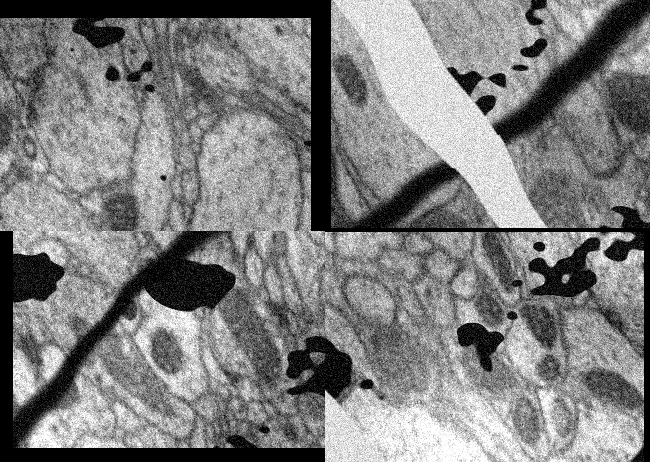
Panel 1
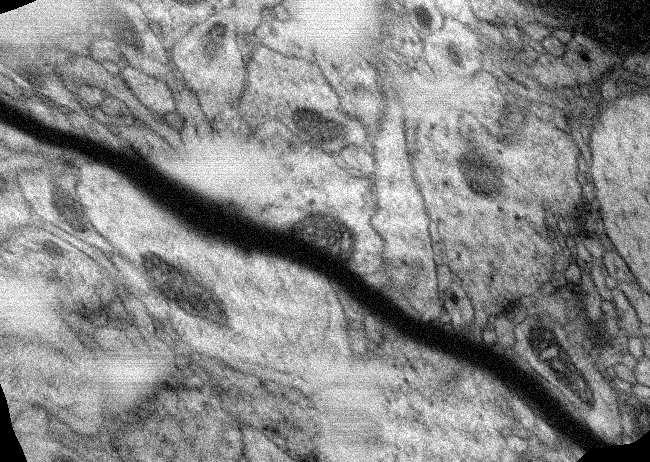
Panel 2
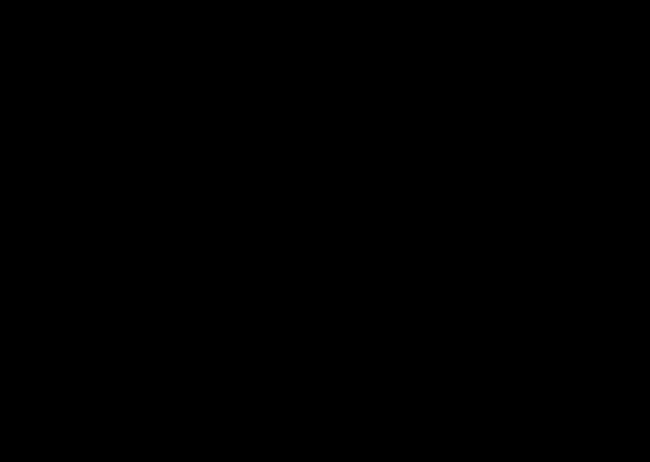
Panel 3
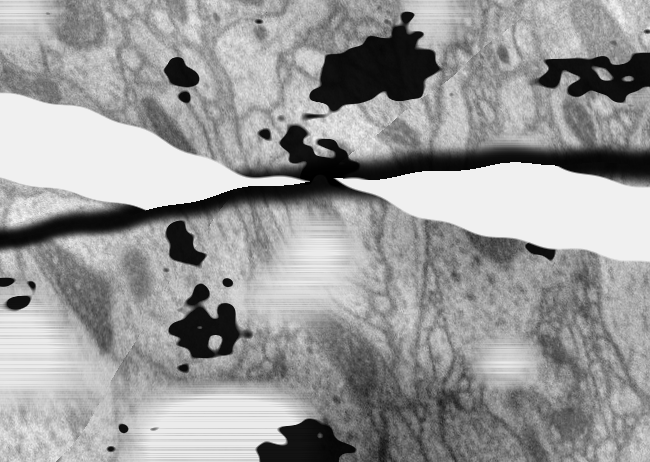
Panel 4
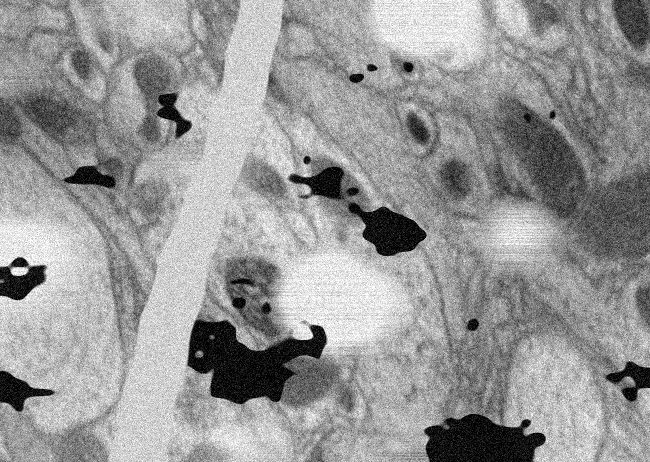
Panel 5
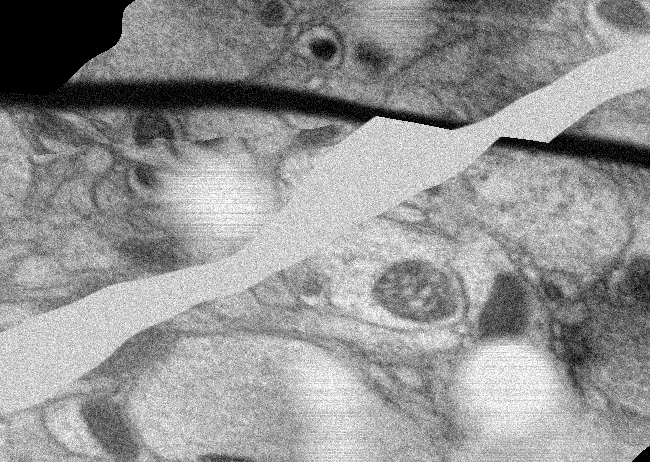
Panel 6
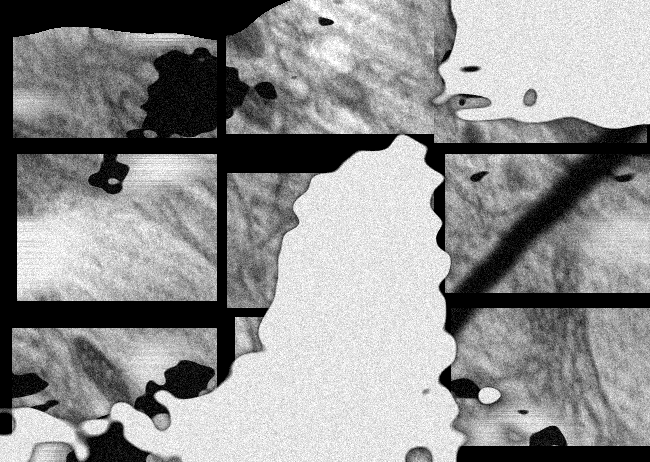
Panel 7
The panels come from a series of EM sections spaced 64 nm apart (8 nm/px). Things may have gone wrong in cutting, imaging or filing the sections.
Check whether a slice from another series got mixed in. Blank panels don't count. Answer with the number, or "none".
none

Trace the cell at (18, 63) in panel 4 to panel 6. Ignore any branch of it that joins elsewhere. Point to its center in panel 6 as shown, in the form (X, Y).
(34, 272)

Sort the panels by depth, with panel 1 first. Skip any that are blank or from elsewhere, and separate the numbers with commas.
1, 5, 6, 7, 2, 4

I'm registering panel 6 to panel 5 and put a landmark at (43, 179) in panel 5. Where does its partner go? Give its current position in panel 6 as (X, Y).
(226, 345)

